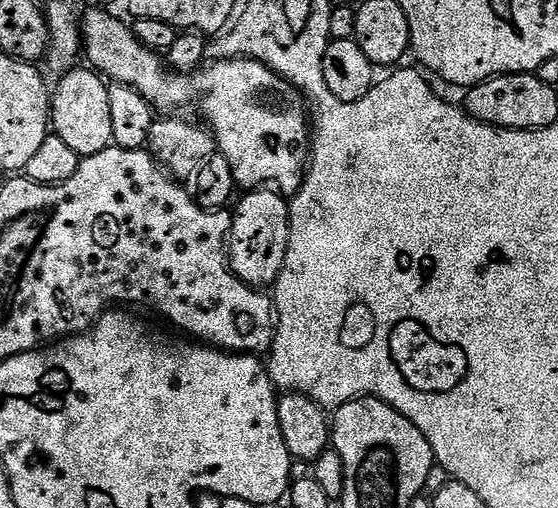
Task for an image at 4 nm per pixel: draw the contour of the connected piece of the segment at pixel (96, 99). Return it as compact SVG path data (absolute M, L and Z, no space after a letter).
M83 67L68 70L73 72L66 73L56 88L54 84L50 96L51 131L82 158L98 154L112 144L109 85L91 67Z

